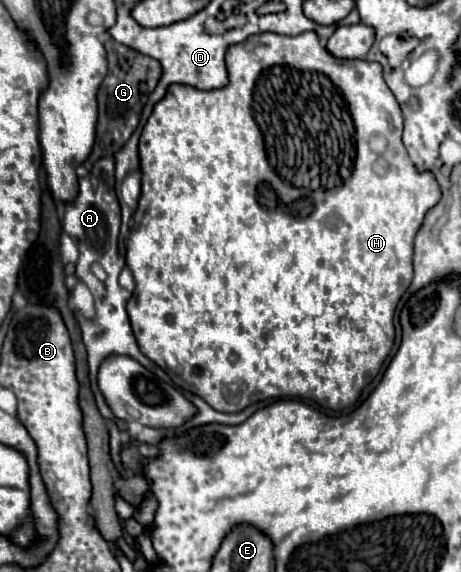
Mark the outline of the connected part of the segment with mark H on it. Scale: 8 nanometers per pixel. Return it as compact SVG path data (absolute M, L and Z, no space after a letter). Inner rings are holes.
M306 31L296 37L278 33L250 35L246 41L226 49L226 67L228 85L222 89L200 91L190 85L170 85L166 95L154 105L140 135L142 195L134 213L134 227L126 251L126 263L136 281L136 289L128 301L132 331L140 351L148 359L158 363L178 387L200 395L216 411L236 413L262 401L262 397L302 397L312 399L326 409L342 411L356 403L362 389L378 375L394 345L394 311L412 281L412 243L426 211L440 201L440 185L430 171L418 171L414 167L402 145L402 111L382 77L380 63L334 59L320 43L320 37L314 31ZM372 135L392 137L392 149L388 149L386 155L372 153L368 147Z

